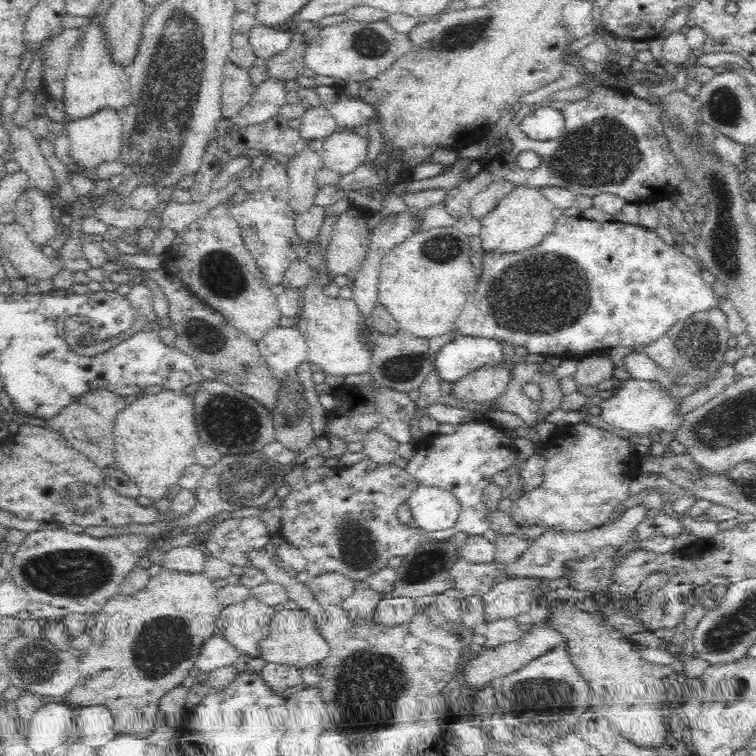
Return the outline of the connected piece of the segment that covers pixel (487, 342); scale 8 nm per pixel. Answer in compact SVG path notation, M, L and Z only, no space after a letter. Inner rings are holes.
M456 336L437 353L440 379L450 383L484 366L505 364L502 345L497 340L474 336Z

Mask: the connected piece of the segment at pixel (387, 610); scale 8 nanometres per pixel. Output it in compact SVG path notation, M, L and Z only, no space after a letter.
M388 598L376 604L372 619L380 627L393 628L417 616L421 612L416 608L414 599Z

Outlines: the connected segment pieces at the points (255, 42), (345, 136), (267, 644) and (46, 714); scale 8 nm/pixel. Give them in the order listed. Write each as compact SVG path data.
M262 25L251 28L246 35L248 37L247 41L252 47L252 52L258 62L262 63L275 54L286 50L291 39L288 31L278 31Z
M338 130L324 139L323 167L340 175L350 174L367 160L369 142L351 130Z
M279 607L272 618L270 633L264 640L260 640L256 652L255 658L260 658L268 664L292 666L301 671L303 667L319 666L329 655L329 647L312 627L312 618L308 617L304 610L285 610Z
M60 700L43 703L28 721L28 746L36 754L44 754L56 746L62 746L68 738L72 722L71 705Z

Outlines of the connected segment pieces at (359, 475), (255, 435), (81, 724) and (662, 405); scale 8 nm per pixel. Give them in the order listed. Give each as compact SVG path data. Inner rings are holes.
M368 457L351 467L343 469L338 466L324 467L323 465L317 469L302 471L302 466L296 467L300 468L294 469L286 478L284 478L284 480L288 481L290 486L292 486L292 490L284 499L283 507L281 508L281 527L278 532L281 534L281 538L284 542L298 547L300 554L302 554L302 556L307 560L306 572L310 579L327 572L339 572L354 580L362 581L363 578L366 578L369 574L388 566L388 560L390 560L392 556L405 557L426 541L428 534L416 526L411 527L402 524L400 519L398 519L398 513L396 513L396 510L398 510L402 504L407 502L411 497L411 494L416 490L416 487L418 487L417 482L407 473L406 469L400 469L400 467L396 467L393 463L374 464Z
M204 380L201 389L194 394L194 402L196 424L202 442L208 442L222 456L263 453L268 444L277 442L272 413L228 384Z
M104 706L77 707L75 719L80 741L99 749L116 736L112 713Z
M629 379L624 380L622 386L612 392L612 396L602 399L600 407L600 418L618 430L628 430L633 434L640 436L646 435L648 432L657 431L658 433L677 431L681 418L677 416L680 400L672 401L666 394L666 391L659 391L660 383L656 381L644 381Z

